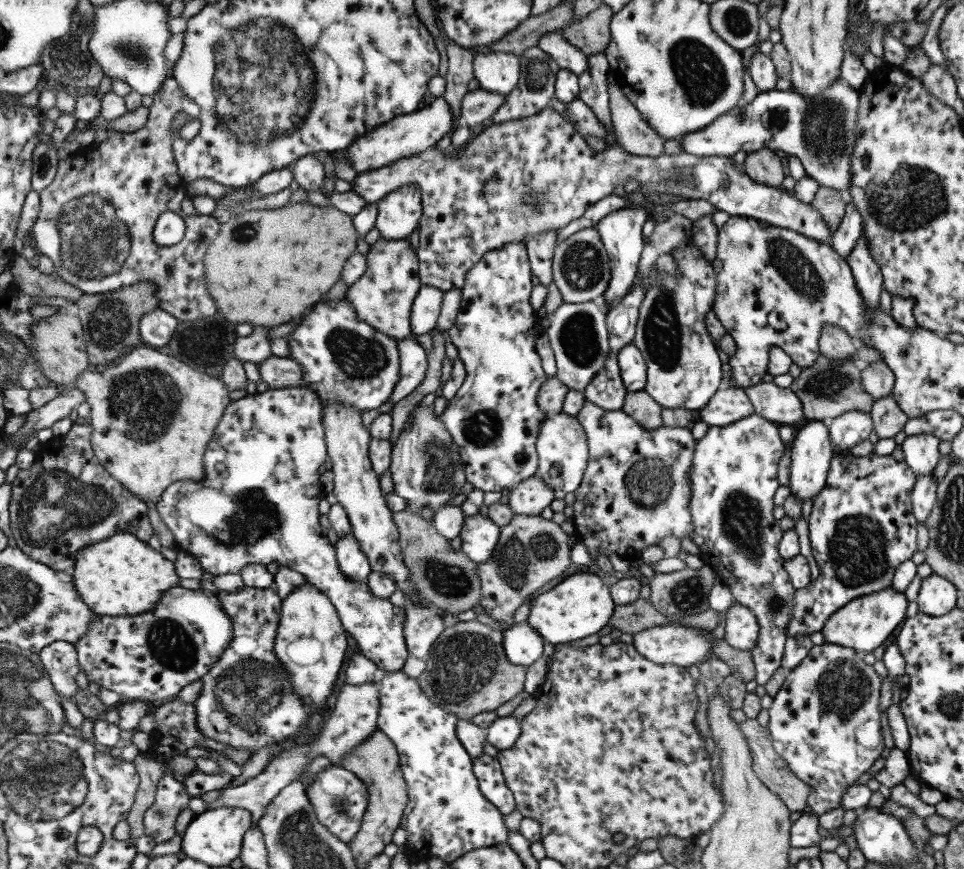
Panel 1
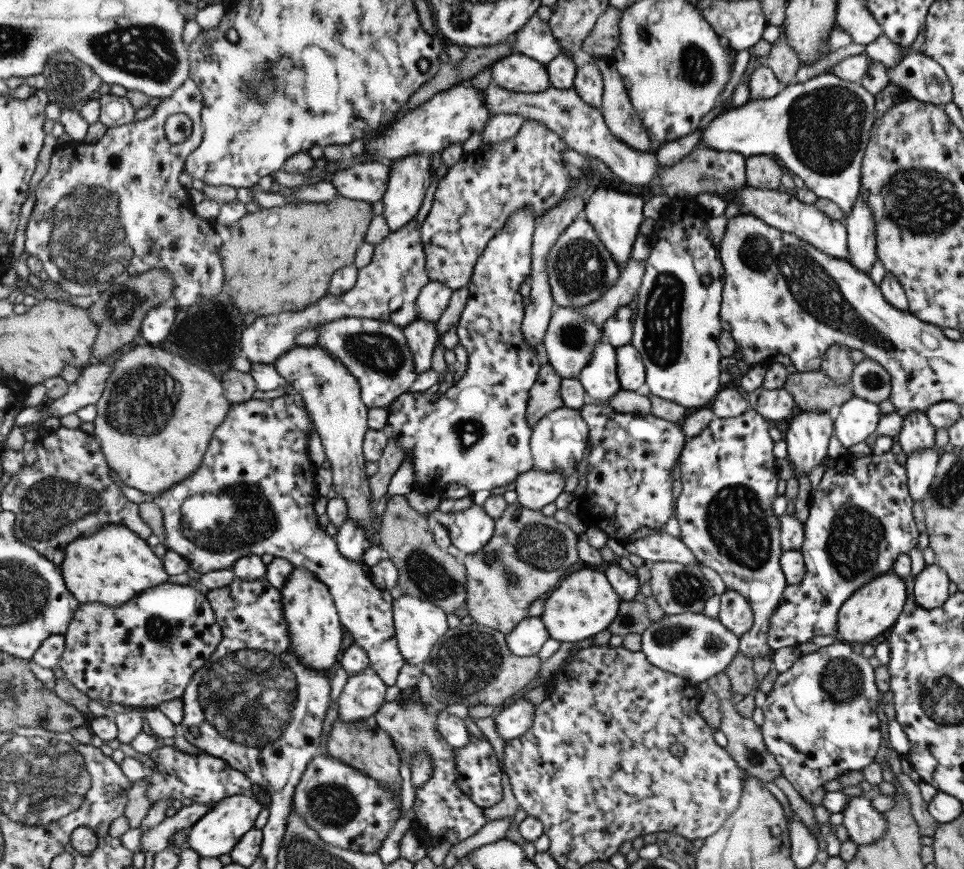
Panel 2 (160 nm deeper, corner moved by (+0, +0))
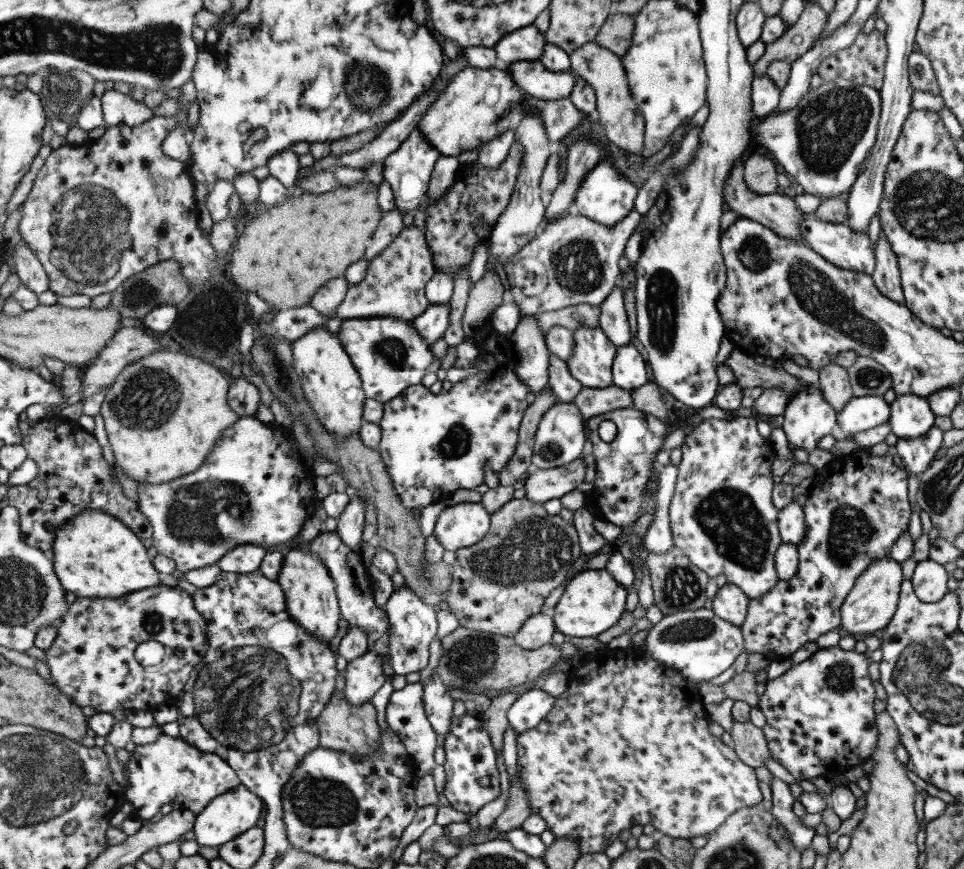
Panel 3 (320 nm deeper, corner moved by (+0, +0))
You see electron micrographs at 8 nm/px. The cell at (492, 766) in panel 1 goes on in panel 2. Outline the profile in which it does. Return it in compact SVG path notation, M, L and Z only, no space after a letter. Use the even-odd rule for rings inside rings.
M472 736L466 747L454 747L456 782L481 808L503 800L503 771L494 746L488 739Z

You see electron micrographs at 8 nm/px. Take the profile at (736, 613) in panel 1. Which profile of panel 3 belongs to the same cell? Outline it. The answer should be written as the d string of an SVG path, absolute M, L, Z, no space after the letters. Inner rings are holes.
M721 585L711 599L711 610L727 622L740 626L746 615L748 596L737 585Z

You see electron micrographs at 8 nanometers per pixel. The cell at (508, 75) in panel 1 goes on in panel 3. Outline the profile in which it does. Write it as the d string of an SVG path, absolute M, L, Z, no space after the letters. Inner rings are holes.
M518 60L504 65L516 85L530 97L541 100L568 98L576 81L571 71L547 70L538 60Z

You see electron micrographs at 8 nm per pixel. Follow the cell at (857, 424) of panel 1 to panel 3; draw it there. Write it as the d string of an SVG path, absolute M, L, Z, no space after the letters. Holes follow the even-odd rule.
M852 396L836 415L836 427L843 434L839 440L847 440L856 432L888 422L890 406L882 396Z

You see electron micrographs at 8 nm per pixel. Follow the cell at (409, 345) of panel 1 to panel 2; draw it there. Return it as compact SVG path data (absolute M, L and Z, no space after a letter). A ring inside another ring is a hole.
M418 319L404 328L409 346L416 358L416 371L423 374L431 370L431 360L435 354L440 332L437 322Z

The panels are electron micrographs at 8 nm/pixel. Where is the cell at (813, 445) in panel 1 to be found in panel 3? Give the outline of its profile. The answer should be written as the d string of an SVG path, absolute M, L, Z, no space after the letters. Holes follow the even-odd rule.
M811 385L790 396L782 416L780 428L787 442L807 454L817 448L815 443L819 438L832 434L836 428L836 412L822 397L820 389Z

